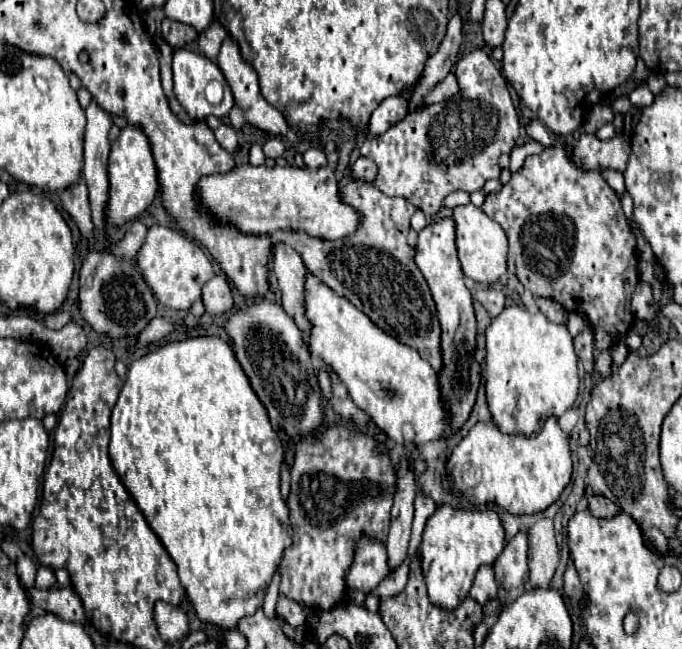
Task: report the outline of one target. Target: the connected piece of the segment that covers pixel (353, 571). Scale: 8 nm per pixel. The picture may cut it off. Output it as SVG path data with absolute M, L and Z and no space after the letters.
M362 537L356 543L356 555L354 563L348 571L348 587L360 589L364 593L370 593L378 587L378 583L388 577L388 559L386 559L386 547L382 543L370 541L368 537Z

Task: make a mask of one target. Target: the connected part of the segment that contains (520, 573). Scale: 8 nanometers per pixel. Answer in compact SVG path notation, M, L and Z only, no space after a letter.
M516 533L504 547L502 555L494 561L496 581L502 589L510 591L528 581L528 535Z

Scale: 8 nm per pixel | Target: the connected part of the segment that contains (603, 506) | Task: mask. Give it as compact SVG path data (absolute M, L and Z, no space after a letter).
M586 493L586 499L588 499L588 509L596 519L612 519L618 513L622 513L622 509L616 503L608 501L608 497L604 497L604 495Z

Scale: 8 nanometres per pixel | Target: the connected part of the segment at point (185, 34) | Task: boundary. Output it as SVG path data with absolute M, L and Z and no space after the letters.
M172 19L162 21L160 33L172 47L184 47L184 45L196 41L196 29L194 27L184 25L180 21L172 21Z

